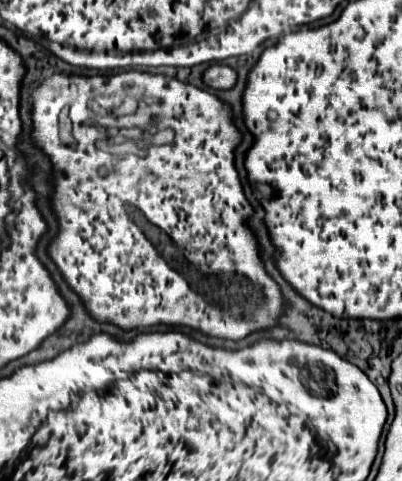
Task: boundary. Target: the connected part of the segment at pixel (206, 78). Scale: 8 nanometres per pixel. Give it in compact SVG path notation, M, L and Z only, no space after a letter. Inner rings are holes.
M213 64L209 66L205 72L203 72L203 82L205 86L213 88L213 90L229 90L235 80L237 80L237 74L233 68L229 66L223 66L223 64Z

